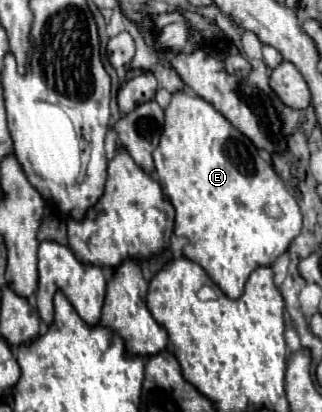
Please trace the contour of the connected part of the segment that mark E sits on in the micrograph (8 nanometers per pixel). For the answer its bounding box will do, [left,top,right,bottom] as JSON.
[154,92,300,300]

